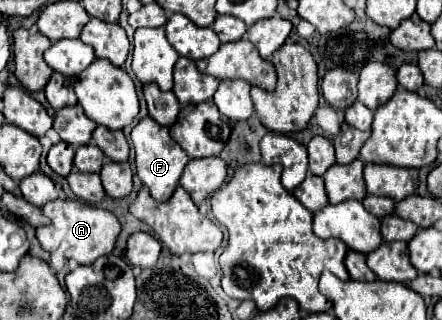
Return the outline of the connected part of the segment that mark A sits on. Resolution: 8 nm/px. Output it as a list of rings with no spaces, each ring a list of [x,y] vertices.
[[[52,200],[42,208],[42,212],[50,218],[48,226],[36,228],[36,238],[42,248],[52,252],[64,246],[64,256],[76,260],[78,264],[92,264],[96,258],[110,254],[120,234],[120,222],[112,212],[84,204],[80,200]]]

